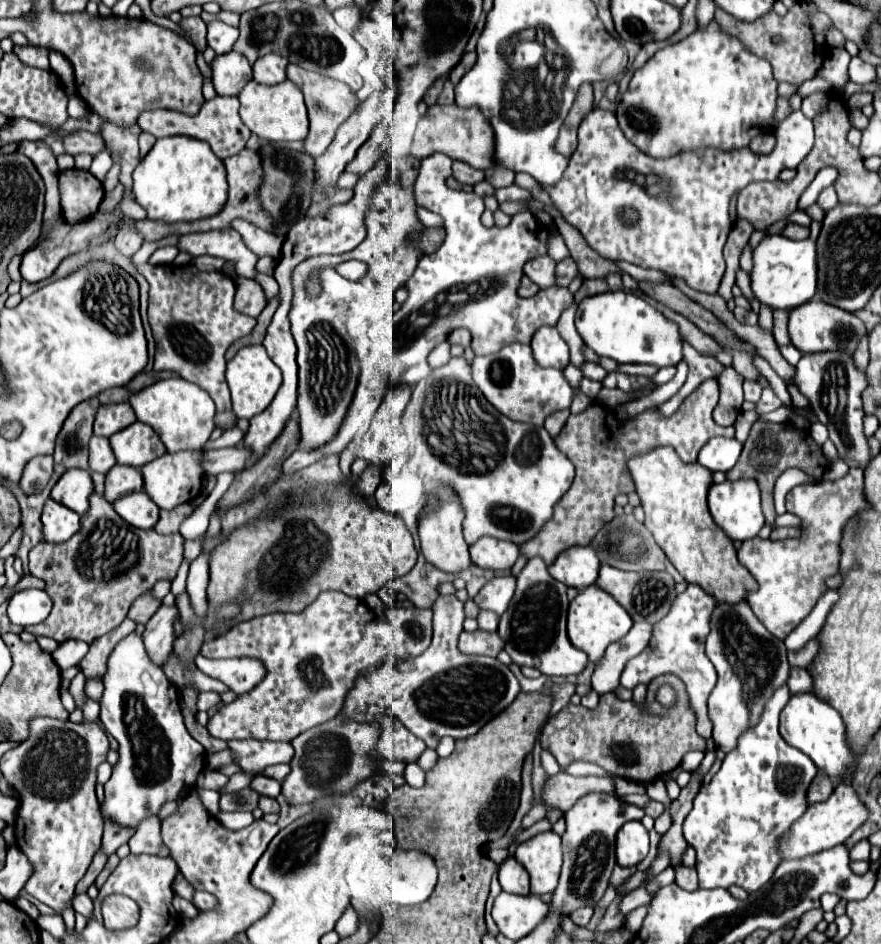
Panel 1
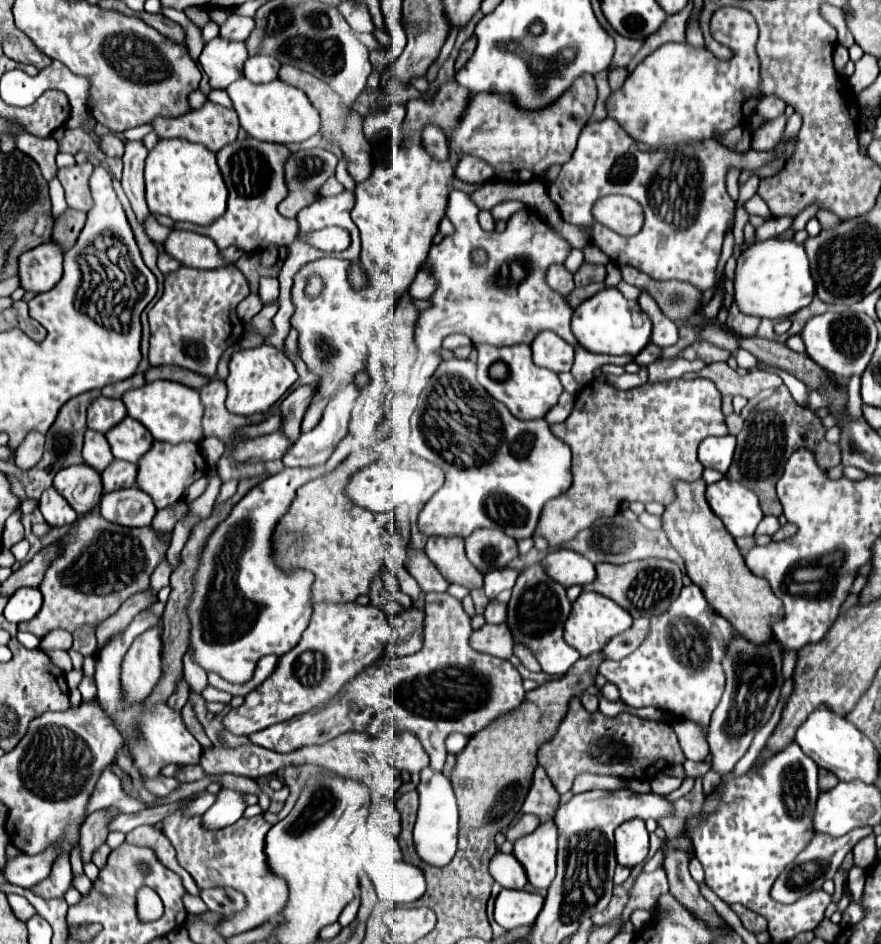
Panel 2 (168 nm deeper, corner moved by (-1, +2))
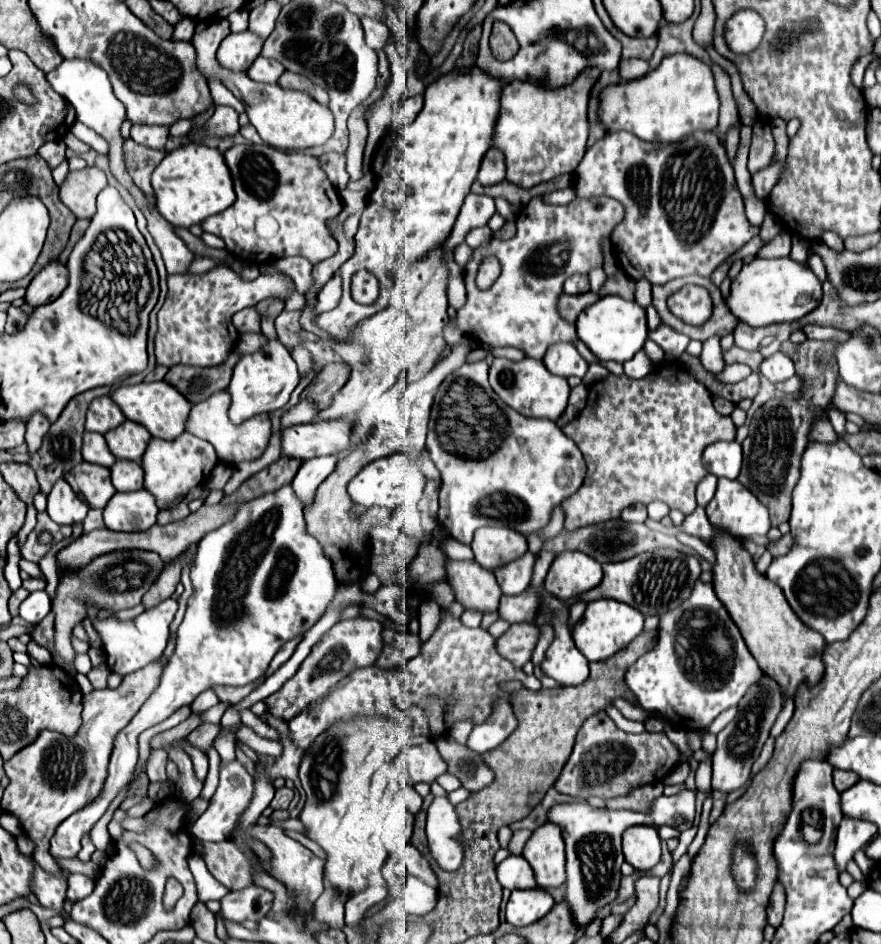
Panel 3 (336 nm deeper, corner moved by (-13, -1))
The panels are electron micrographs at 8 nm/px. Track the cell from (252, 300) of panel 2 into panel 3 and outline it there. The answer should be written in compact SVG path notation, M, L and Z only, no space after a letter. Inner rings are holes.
M254 307L242 309L232 315L232 325L236 325L238 333L260 333L260 315Z

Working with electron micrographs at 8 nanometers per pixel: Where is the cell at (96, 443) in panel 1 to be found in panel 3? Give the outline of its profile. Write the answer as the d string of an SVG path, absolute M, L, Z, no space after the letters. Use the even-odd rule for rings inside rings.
M84 433L82 441L82 459L88 463L98 463L102 467L112 467L116 457L110 453L104 435L100 433Z

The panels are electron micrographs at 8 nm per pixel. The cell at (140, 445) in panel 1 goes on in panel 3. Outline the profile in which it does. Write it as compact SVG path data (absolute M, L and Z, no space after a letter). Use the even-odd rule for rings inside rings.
M124 421L116 429L108 431L104 435L104 439L116 459L140 461L152 435L142 425L138 425L134 421Z

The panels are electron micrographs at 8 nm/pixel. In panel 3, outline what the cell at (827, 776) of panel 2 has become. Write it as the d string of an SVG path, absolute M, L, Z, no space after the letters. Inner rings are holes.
M834 769L834 787L842 793L848 787L852 787L854 783L858 783L858 775L852 771L842 771L842 769Z

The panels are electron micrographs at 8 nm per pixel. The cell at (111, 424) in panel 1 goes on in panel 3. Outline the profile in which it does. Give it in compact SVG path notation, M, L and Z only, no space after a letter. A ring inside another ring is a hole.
M100 397L88 405L84 427L86 427L86 431L106 433L106 431L118 427L122 421L124 421L124 415L114 405L114 401L110 397Z

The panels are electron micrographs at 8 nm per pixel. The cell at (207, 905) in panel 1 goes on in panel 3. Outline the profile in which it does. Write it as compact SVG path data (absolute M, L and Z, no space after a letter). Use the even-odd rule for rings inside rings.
M248 885L240 891L230 891L222 897L222 915L230 921L260 921L272 909L274 893L256 885Z

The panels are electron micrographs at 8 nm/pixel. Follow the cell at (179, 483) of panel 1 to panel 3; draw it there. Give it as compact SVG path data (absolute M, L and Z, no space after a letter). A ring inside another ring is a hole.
M184 433L172 441L166 439L152 439L148 443L146 453L142 455L142 469L144 469L144 489L148 489L156 497L156 505L166 509L170 501L180 495L188 495L188 491L204 481L208 481L212 469L218 465L218 457L214 455L214 447L198 439L190 433Z

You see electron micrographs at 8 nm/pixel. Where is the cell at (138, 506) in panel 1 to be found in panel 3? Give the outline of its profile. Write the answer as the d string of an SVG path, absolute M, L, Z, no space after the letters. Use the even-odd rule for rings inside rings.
M146 489L116 493L104 507L104 525L110 531L146 531L156 523L156 501Z

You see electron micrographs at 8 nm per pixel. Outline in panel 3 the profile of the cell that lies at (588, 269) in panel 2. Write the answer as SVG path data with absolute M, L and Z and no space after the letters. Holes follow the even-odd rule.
M618 271L616 275L608 277L604 287L600 289L600 295L620 295L628 301L634 301L634 285L636 281L632 281L624 271Z

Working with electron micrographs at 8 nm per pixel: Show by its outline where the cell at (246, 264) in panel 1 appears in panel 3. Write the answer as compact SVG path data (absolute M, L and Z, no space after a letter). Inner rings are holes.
M264 318L261 321L261 332L266 335L266 343L262 345L260 351L240 357L240 361L234 367L232 381L228 385L228 393L232 395L230 419L234 423L242 423L258 413L272 413L276 409L282 409L300 381L296 363L290 351L278 341L274 321L271 318Z

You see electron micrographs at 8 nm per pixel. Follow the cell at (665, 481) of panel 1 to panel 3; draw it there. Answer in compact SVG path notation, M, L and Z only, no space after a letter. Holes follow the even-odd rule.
M720 531L712 537L712 547L716 551L716 565L714 565L714 589L724 607L728 609L732 621L738 625L752 657L760 663L762 673L768 673L780 689L784 689L784 699L794 699L800 685L808 681L808 687L816 685L824 675L822 651L826 641L820 633L806 627L796 613L790 609L782 589L762 577L750 553L742 549L740 541L736 541L730 533Z

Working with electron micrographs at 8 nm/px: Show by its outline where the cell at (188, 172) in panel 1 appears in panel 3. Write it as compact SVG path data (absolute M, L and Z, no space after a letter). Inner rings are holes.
M188 143L170 151L152 173L152 189L156 193L156 207L160 215L174 227L192 227L206 217L222 213L234 201L234 187L230 169L224 157L206 145Z

